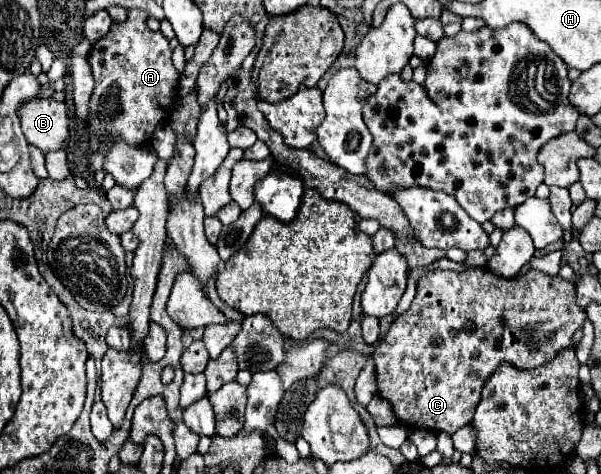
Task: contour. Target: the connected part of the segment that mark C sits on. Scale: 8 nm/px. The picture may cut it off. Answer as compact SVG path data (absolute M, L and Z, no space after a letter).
M483 267L465 273L427 271L419 279L411 307L393 321L385 339L375 345L373 363L379 395L391 403L395 415L407 427L453 433L471 421L483 381L491 375L493 367L501 361L519 369L533 369L547 363L555 353L571 345L573 333L581 329L585 319L585 311L575 301L575 283L563 281L559 275L551 277L529 269L519 277L503 279Z

